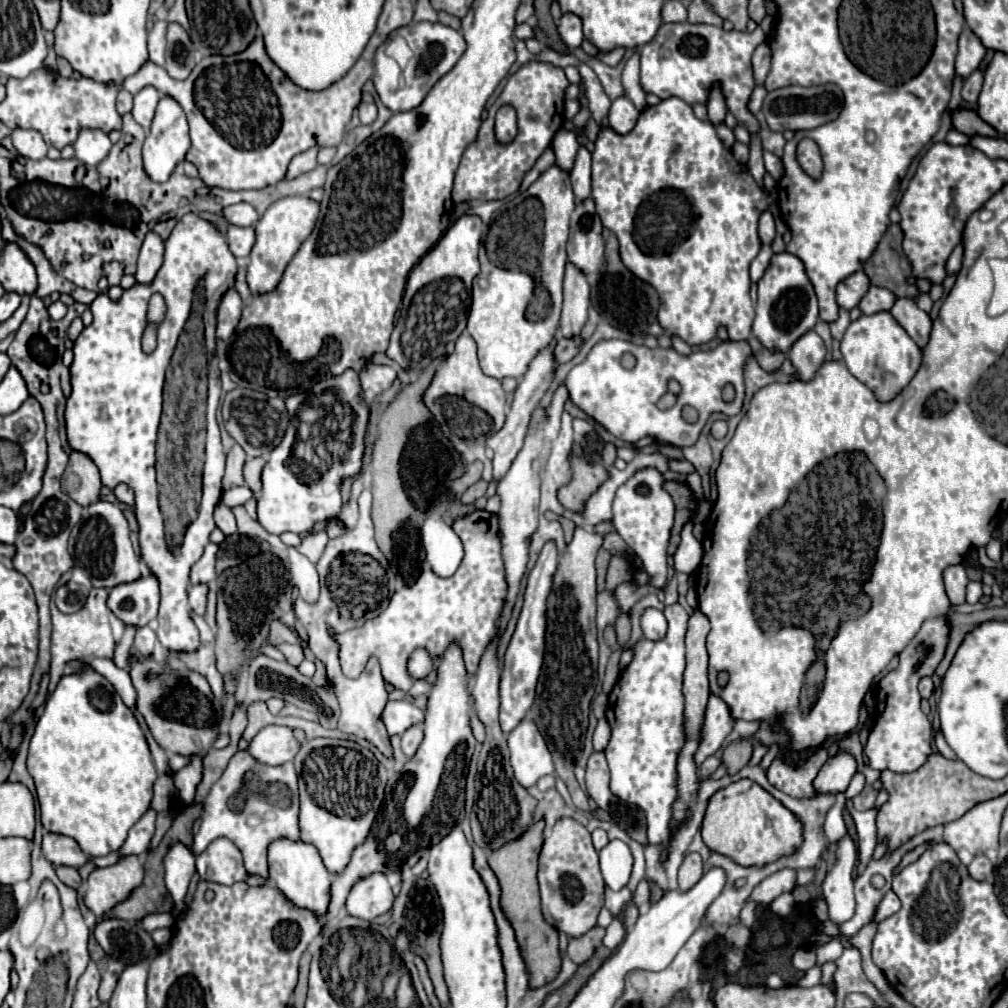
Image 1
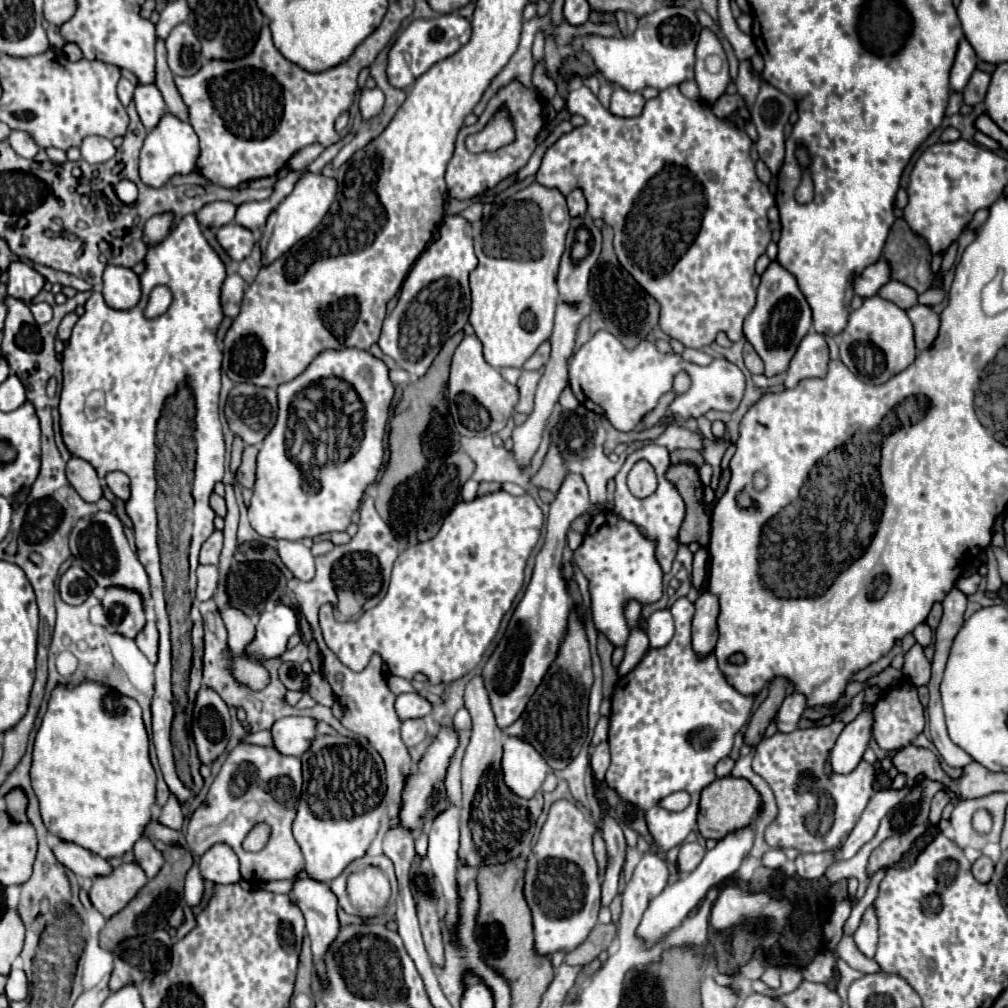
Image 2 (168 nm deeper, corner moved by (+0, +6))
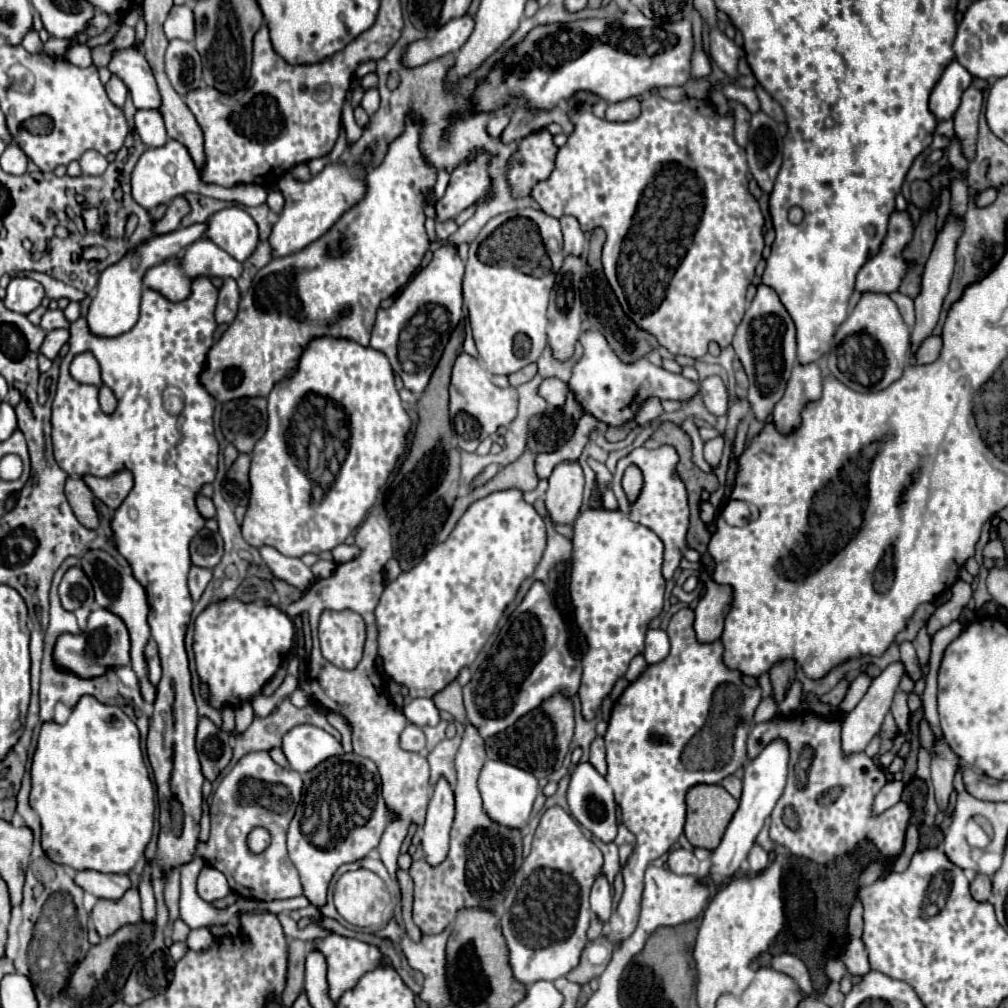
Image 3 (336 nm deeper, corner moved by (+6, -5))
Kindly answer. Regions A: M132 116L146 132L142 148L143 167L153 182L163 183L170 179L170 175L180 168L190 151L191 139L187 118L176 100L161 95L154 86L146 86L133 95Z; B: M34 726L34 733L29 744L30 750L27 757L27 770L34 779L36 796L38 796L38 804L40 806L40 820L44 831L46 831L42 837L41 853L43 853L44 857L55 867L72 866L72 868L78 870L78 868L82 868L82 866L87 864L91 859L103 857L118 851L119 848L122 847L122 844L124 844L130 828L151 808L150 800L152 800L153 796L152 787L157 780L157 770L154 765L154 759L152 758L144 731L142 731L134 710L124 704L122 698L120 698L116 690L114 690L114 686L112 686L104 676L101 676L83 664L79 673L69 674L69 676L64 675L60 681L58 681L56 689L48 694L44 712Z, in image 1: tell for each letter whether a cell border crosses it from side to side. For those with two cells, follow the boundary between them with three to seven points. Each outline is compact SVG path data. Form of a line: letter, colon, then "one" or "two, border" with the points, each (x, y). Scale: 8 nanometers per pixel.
A: two, border (161, 95), (151, 119), (150, 129)
B: two, border (46, 832), (59, 833), (71, 837), (90, 859)

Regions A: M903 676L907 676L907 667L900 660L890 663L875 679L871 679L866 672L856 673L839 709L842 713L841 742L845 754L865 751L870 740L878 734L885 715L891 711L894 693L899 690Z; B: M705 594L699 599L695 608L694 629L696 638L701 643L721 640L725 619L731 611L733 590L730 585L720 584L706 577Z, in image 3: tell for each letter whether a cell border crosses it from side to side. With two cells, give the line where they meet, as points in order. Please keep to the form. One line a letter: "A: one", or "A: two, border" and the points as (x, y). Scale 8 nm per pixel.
A: two, border (873, 679), (858, 702), (848, 712), (842, 714)
B: one

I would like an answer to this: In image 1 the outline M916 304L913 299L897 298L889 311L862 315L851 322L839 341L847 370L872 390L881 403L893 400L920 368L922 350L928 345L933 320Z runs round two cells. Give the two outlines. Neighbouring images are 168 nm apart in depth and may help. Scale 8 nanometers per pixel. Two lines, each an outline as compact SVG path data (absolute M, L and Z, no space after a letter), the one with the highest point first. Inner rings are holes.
M897 298L889 313L906 330L910 338L916 342L916 345L923 350L928 345L933 320L930 319L929 314L921 310L916 304L913 299Z
M889 311L860 316L843 336L839 345L847 370L872 390L881 403L893 400L920 368L923 351Z

